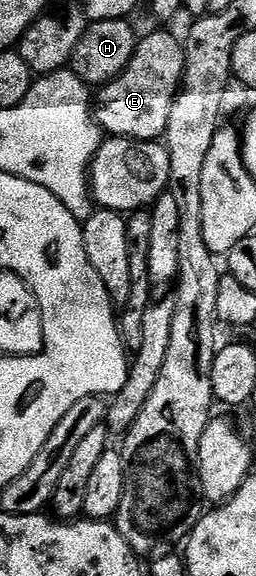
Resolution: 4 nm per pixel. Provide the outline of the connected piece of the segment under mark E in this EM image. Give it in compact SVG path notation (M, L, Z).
M149 33L146 37L142 36L137 42L137 50L131 55L131 63L127 63L127 67L118 75L117 80L113 81L110 85L104 86L104 88L98 92L101 93L98 97L96 94L95 120L97 124L101 126L102 130L104 130L109 137L126 137L129 141L157 141L158 139L164 138L167 119L171 119L171 107L173 106L173 102L177 100L177 91L181 88L181 77L183 74L185 74L185 51L182 42L178 40L178 38L176 41L169 33Z

